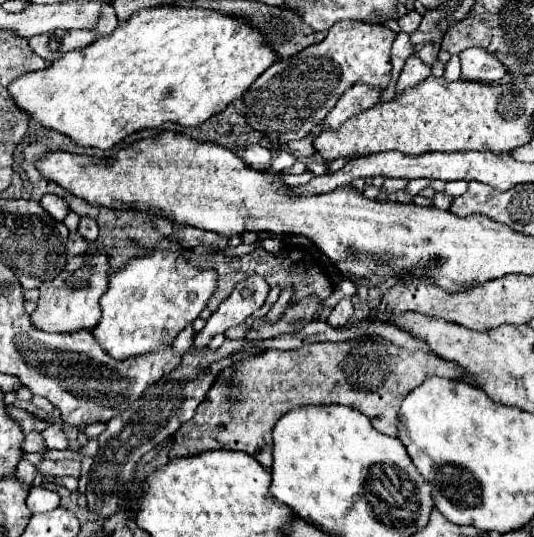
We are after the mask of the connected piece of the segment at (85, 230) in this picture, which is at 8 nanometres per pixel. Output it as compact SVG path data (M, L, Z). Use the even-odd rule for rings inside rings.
M84 217L82 221L80 221L80 227L78 227L78 233L88 241L88 243L92 243L92 241L96 241L96 237L98 237L98 225L94 223L94 219L88 219L88 217Z

